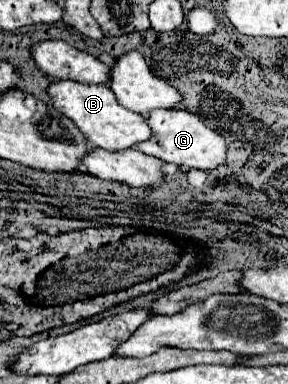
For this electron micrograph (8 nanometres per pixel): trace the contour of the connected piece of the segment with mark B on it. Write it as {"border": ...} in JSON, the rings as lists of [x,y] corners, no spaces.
{"border":[[[57,80],[47,88],[47,92],[53,100],[53,108],[65,114],[69,120],[73,120],[75,126],[83,132],[83,136],[97,148],[131,148],[137,142],[147,140],[151,136],[147,120],[141,114],[123,108],[107,84],[79,84],[73,80]]]}

